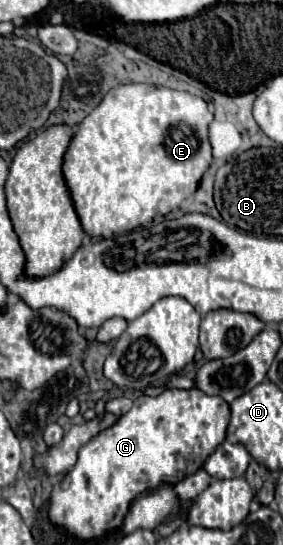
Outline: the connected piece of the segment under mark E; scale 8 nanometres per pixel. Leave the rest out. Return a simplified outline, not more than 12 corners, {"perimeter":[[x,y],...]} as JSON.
{"perimeter":[[114,87],[64,155],[84,231],[192,197],[214,115],[192,93]]}

